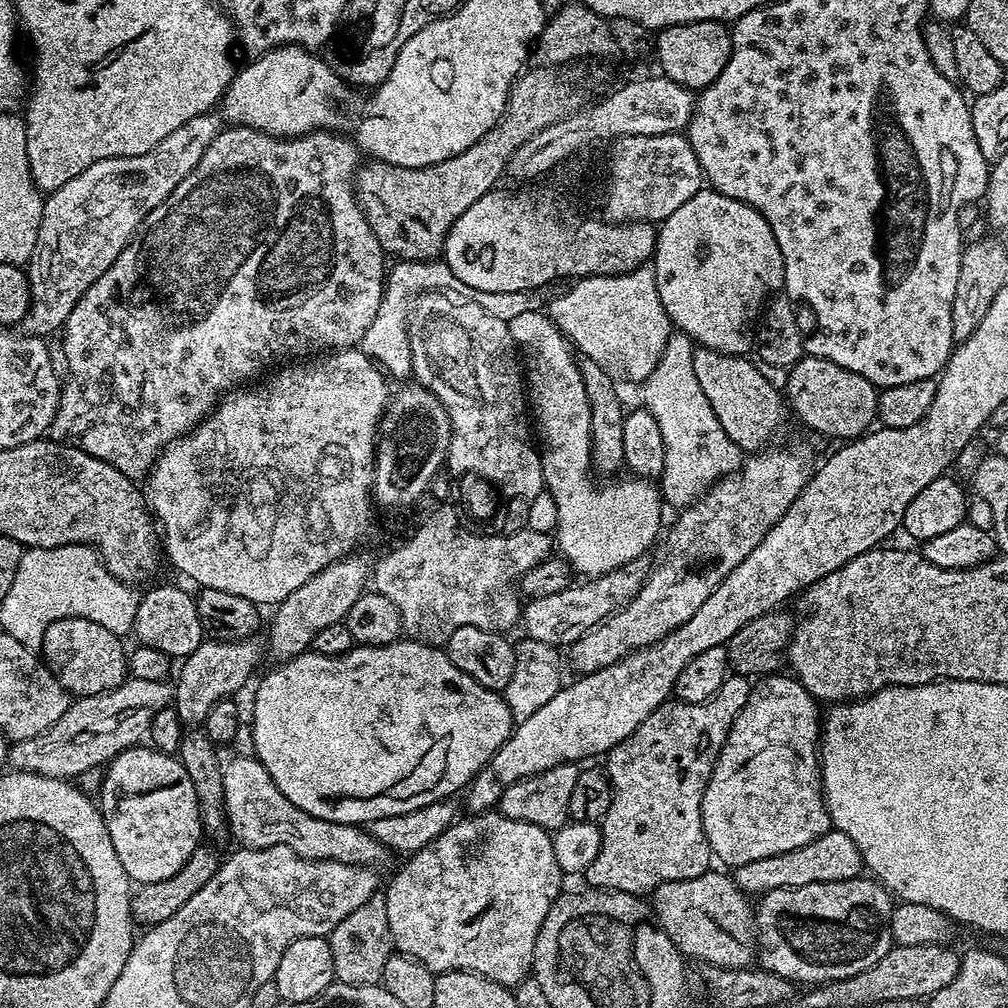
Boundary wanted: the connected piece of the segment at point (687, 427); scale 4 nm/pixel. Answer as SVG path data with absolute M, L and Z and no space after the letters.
M679 330L673 331L662 350L658 364L653 373L642 383L644 389L643 407L650 414L654 414L654 422L658 422L658 430L662 430L662 446L666 446L666 462L664 473L658 478L658 487L663 503L673 510L689 507L696 502L696 498L711 488L716 481L728 476L731 472L739 472L746 456L741 448L730 442L730 434L722 430L714 410L710 410L710 402L706 402L706 394L702 394L702 386L698 386L698 378L694 375L693 341Z

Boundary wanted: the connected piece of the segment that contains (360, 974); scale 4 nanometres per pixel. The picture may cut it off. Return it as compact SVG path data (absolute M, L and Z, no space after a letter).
M377 894L366 898L354 914L342 918L326 938L330 954L334 954L336 980L341 984L379 984L386 962L394 954L390 918L386 918L386 898Z

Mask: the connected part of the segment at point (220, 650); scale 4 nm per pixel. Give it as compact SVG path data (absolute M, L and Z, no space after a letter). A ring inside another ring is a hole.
M205 638L188 656L183 657L180 673L174 679L174 707L180 723L185 726L200 726L214 710L218 702L235 697L248 684L252 675L257 675L256 667L260 664L260 655L265 655L266 648L259 639L226 642Z

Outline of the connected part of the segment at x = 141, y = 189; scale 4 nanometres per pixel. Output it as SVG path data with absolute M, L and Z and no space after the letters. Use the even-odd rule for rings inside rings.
M205 114L190 118L174 134L162 138L154 150L146 150L146 154L137 156L119 156L106 158L86 166L78 178L70 178L58 190L47 193L42 210L42 222L38 230L38 242L34 242L34 250L26 265L28 283L32 289L32 301L28 304L28 313L21 318L19 331L25 336L51 337L51 332L59 333L64 327L66 318L70 318L70 310L78 306L78 298L114 266L114 258L122 254L122 250L132 241L132 235L140 229L140 224L172 193L174 186L198 166L204 148L214 142L214 138L222 130L219 115Z

